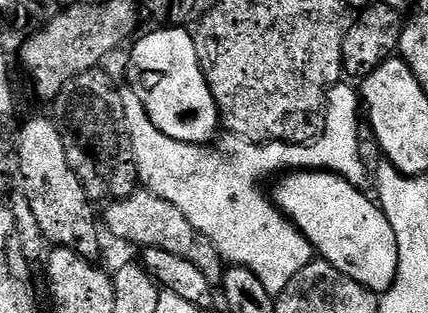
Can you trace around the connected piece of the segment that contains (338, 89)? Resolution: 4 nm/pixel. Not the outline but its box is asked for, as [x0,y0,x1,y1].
[120,82,370,297]

